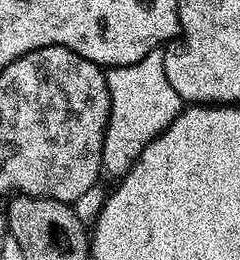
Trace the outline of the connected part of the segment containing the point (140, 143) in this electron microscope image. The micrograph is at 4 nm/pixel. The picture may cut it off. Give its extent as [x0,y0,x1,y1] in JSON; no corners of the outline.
[101,51,183,178]

